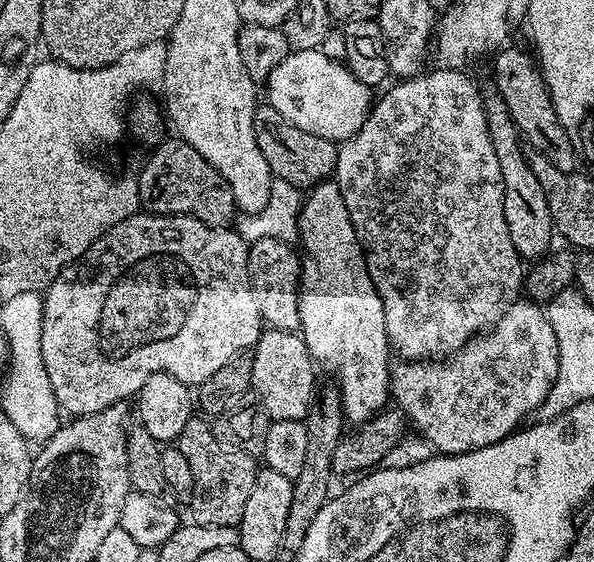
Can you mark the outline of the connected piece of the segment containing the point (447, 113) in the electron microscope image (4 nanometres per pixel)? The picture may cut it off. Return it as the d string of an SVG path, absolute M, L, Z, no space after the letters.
M438 67L435 73L428 73L399 80L399 85L392 86L377 100L362 130L339 148L336 170L340 195L348 207L350 222L354 224L358 236L358 245L366 252L365 272L369 273L378 297L382 300L386 336L390 345L397 352L399 349L406 359L426 359L437 354L434 353L437 349L461 349L503 306L519 296L524 278L523 258L512 243L512 235L504 219L504 179L500 179L500 162L496 160L492 135L488 133L488 119L482 106L483 94L478 93L477 87L457 68Z

